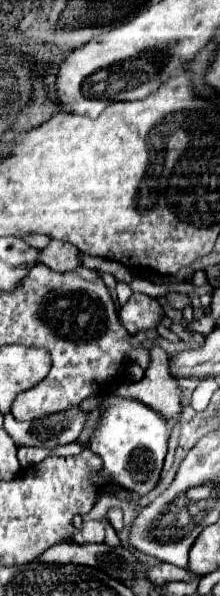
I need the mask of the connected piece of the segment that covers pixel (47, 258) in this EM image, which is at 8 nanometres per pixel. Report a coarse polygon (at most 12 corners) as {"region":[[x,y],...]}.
{"region":[[56,242],[40,252],[42,264],[56,272],[82,266],[74,244]]}

